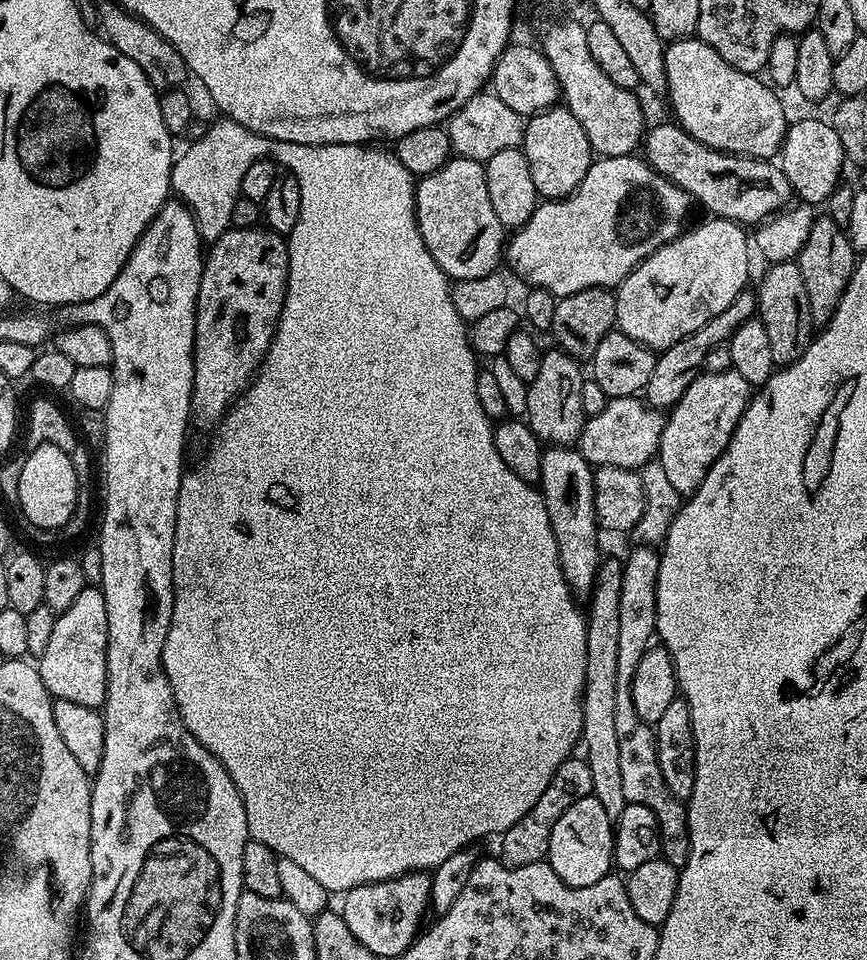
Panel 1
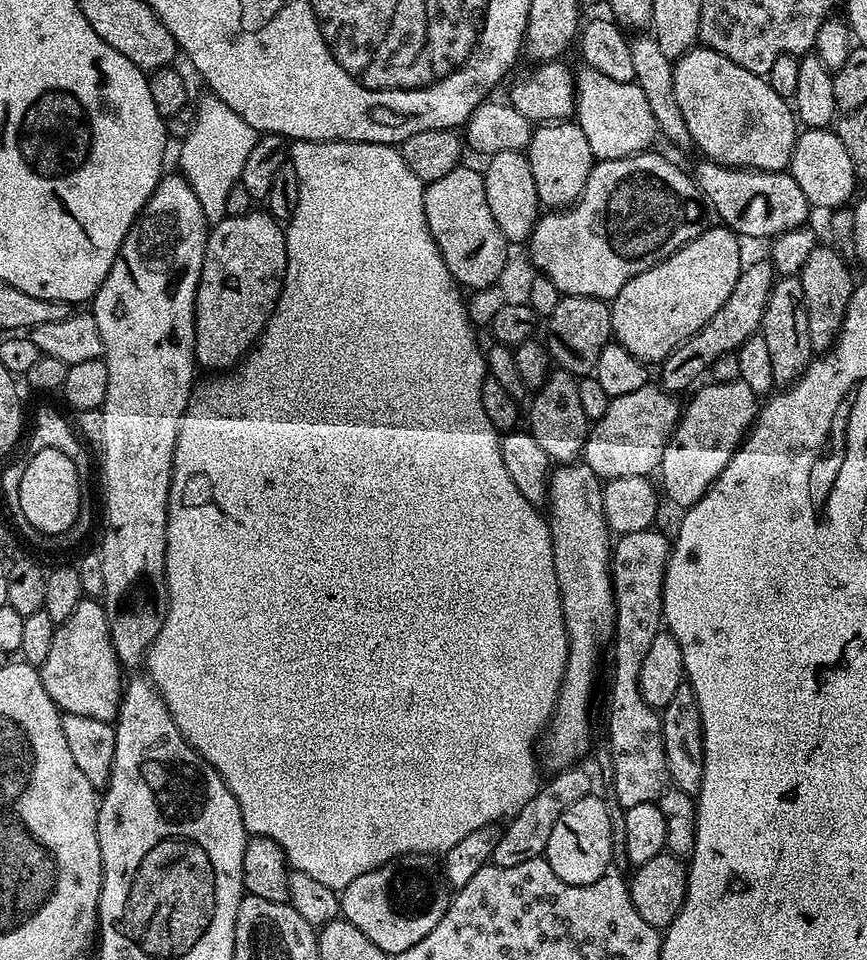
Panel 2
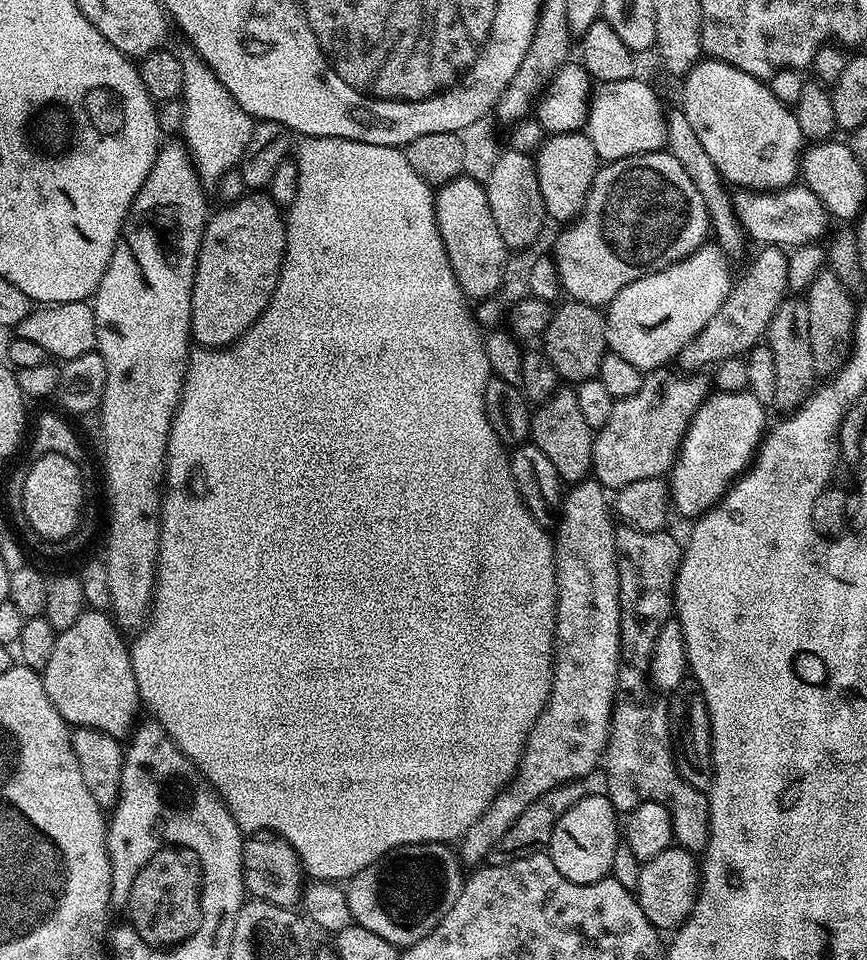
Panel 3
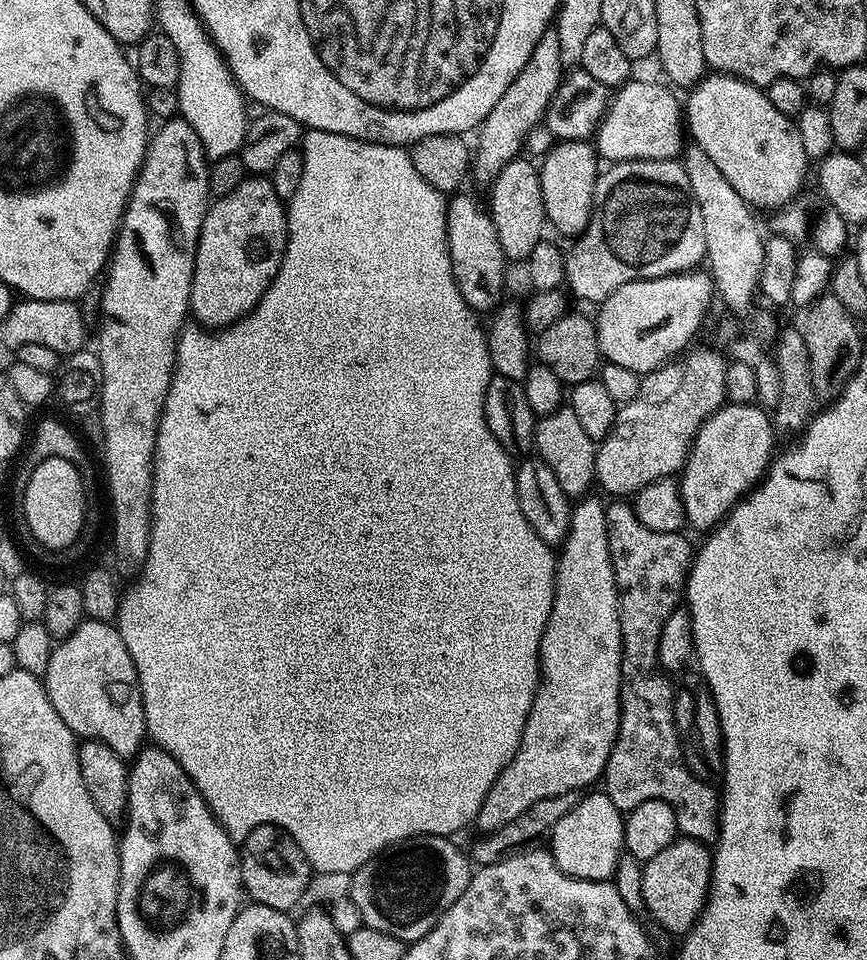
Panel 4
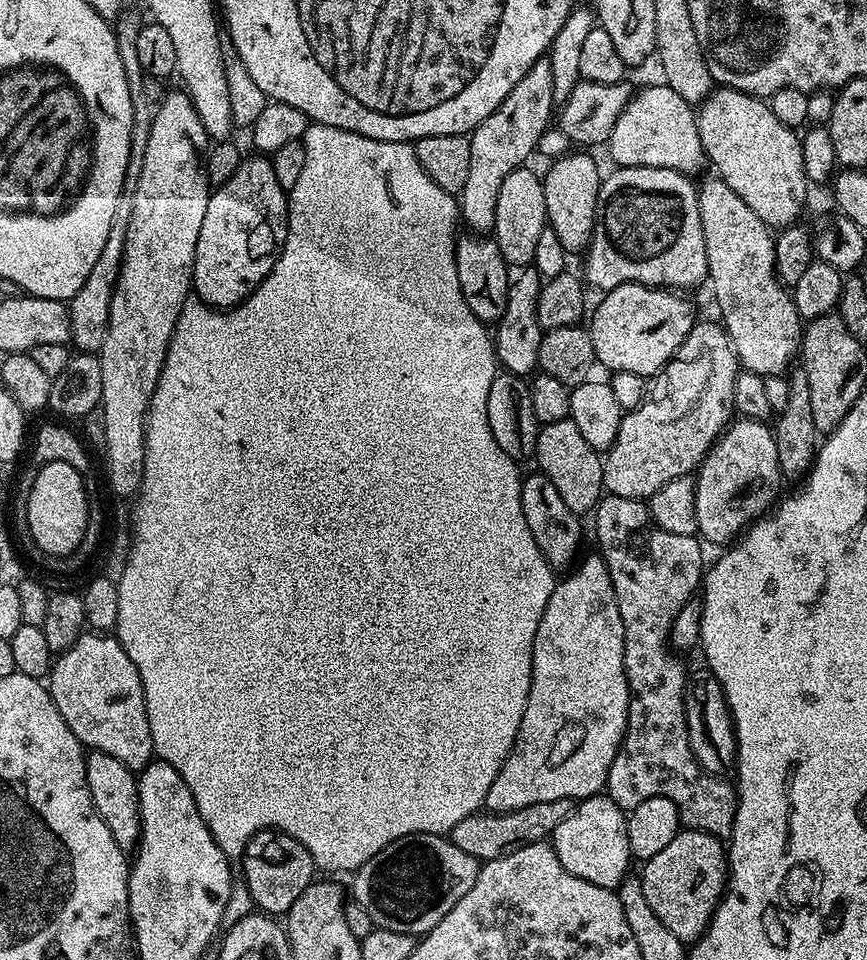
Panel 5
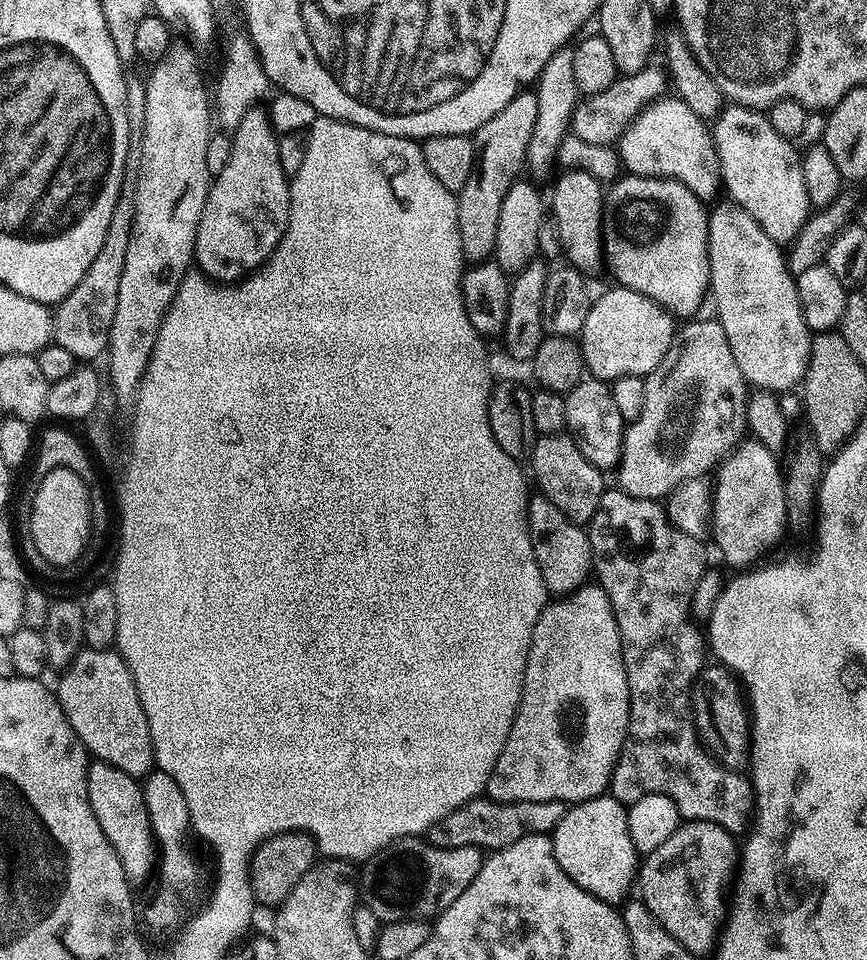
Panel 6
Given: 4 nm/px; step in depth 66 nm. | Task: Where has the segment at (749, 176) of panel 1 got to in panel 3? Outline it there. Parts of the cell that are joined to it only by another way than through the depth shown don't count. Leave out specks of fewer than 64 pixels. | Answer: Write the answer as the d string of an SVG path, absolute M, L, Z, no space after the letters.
M793 182L785 188L740 190L737 193L732 196L732 209L736 211L745 237L749 241L757 240L757 245L774 244L777 248L791 250L799 244L823 241L829 231L828 212L822 202L818 202L818 194L814 194L814 190L802 182Z

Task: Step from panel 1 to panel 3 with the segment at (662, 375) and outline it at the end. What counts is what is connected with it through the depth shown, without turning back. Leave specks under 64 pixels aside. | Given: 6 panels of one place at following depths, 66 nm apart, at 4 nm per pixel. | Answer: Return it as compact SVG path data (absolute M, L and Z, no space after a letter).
M774 244L763 245L759 251L749 262L748 269L741 276L739 274L726 302L718 306L714 318L710 318L710 322L706 322L706 326L702 326L702 330L698 330L698 334L690 338L690 342L686 342L686 346L682 346L682 350L676 355L674 364L675 367L680 367L677 369L681 373L694 374L704 370L700 368L711 369L726 358L744 356L765 339L774 310L790 292L786 278L788 252Z

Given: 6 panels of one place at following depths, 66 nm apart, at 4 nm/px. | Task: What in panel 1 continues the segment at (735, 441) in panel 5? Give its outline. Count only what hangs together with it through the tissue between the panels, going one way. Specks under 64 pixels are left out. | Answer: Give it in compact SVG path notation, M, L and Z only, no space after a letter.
M731 370L697 374L694 382L686 386L686 394L682 394L667 413L658 453L658 461L666 470L667 480L676 491L681 494L696 491L708 467L728 449L730 438L753 395L753 385L748 384L742 374Z

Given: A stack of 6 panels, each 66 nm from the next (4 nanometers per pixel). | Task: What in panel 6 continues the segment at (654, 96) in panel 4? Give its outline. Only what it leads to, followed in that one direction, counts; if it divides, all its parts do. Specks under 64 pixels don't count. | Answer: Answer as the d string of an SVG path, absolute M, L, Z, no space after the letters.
M661 98L649 108L643 108L632 119L632 125L620 136L618 151L621 165L633 176L662 176L665 180L676 180L702 202L715 201L716 191L721 191L720 163L709 125L700 120L698 114L694 114L694 110L690 110L690 106L681 100Z

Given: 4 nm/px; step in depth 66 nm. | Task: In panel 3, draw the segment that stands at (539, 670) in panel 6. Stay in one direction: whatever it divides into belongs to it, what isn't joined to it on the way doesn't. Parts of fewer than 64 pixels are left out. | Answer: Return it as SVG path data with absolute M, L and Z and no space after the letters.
M585 478L575 481L571 485L572 488L563 493L562 503L560 506L560 519L554 528L554 547L556 549L556 650L552 661L552 689L550 690L550 698L546 702L546 706L542 710L542 714L538 714L538 722L534 722L534 726L530 730L530 734L526 738L526 746L524 754L520 759L520 768L517 770L512 781L503 788L494 798L494 802L490 802L490 806L486 808L482 814L482 818L478 818L478 822L474 822L474 826L470 826L470 830L466 830L466 834L461 836L458 841L458 855L460 863L464 866L480 866L485 863L495 853L498 842L502 842L502 834L506 834L506 830L510 830L510 826L514 826L514 822L518 822L518 814L522 814L522 810L526 810L526 806L530 806L530 802L534 802L534 798L538 798L546 790L554 790L563 784L569 784L571 780L579 780L588 778L592 771L597 771L598 765L604 759L604 747L608 744L608 731L610 730L610 722L612 721L612 703L616 697L616 675L618 674L618 666L620 665L620 587L618 586L618 562L616 561L616 529L613 513L610 511L610 500L606 495L604 485L600 484L594 478Z

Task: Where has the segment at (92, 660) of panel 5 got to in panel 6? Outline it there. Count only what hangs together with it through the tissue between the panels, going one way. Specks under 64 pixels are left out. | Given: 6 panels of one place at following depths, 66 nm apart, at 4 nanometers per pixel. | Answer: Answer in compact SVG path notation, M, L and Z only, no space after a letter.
M81 648L72 663L63 669L60 685L54 691L89 757L110 762L126 774L143 778L153 771L152 739L134 678L119 652L112 648Z

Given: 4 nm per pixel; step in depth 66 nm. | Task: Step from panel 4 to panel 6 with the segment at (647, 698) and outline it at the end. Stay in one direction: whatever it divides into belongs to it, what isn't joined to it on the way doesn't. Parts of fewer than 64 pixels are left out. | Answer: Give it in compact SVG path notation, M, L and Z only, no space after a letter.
M619 490L604 491L586 531L592 551L592 571L602 590L606 590L618 622L628 679L628 736L620 761L612 771L610 795L627 806L646 794L666 794L685 821L714 822L733 834L743 833L754 816L752 781L743 771L721 764L705 748L692 720L692 685L706 664L706 640L701 629L699 632L688 620L692 616L691 596L706 567L705 545L674 527L668 521L663 503L634 498Z

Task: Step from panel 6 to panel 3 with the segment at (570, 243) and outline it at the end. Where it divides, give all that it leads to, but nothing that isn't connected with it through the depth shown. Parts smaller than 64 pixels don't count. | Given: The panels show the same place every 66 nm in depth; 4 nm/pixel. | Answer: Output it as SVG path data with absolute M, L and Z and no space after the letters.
M583 131L557 132L549 135L534 153L538 187L542 189L542 202L547 219L571 222L584 209L584 199L598 171L598 157L594 142Z

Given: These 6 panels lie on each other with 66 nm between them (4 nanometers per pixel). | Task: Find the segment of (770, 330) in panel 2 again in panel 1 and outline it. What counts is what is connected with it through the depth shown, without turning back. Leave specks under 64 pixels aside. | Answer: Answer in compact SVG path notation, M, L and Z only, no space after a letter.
M787 260L781 264L768 264L765 269L764 277L760 280L760 288L755 289L758 319L762 326L766 326L774 362L777 366L787 366L802 358L814 335L810 298L806 298L806 282L802 282L799 263Z

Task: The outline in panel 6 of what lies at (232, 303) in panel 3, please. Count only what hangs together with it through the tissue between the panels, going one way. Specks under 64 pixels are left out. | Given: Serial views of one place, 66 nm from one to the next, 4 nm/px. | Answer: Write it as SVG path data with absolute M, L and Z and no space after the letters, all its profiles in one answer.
M260 106L251 109L230 137L230 160L209 183L194 253L195 267L221 286L251 276L271 260L290 214L290 178L278 162L278 134L268 121L267 111Z

